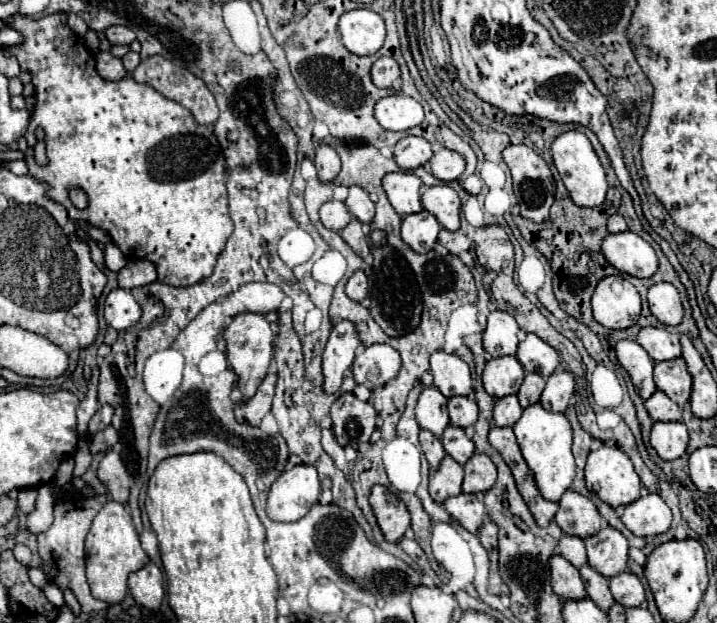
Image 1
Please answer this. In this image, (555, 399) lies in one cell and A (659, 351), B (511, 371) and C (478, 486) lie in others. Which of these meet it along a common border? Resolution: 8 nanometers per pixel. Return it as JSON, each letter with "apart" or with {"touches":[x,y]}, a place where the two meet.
{"A":"apart","B":"apart","C":"apart"}

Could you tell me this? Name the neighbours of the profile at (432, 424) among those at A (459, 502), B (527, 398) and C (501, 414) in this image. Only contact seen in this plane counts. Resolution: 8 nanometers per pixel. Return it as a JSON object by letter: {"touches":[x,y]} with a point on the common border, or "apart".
{"A":"apart","B":"apart","C":"apart"}

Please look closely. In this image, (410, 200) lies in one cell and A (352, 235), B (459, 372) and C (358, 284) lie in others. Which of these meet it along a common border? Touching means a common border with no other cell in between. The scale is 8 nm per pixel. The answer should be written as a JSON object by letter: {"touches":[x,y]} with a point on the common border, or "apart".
{"A":"apart","B":"apart","C":"apart"}

